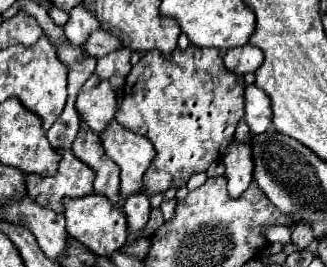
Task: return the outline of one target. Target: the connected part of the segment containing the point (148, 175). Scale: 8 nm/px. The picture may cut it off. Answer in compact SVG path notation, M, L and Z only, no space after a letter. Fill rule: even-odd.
M192 45L188 47L188 51L176 49L176 53L172 53L170 57L162 57L162 55L156 53L156 51L142 55L142 59L132 67L130 75L126 77L126 85L124 85L124 89L122 89L122 103L120 103L118 113L116 113L116 121L118 121L122 127L126 127L126 129L130 129L130 131L134 131L134 133L138 133L138 135L144 135L146 139L152 141L152 145L154 145L154 149L156 149L156 157L152 159L148 171L144 173L144 193L146 193L148 197L154 197L154 195L158 195L158 193L166 193L168 189L180 189L180 187L184 187L186 181L188 181L194 173L206 171L206 169L210 167L210 163L214 163L218 157L224 157L224 153L228 151L228 145L230 145L230 141L232 141L232 135L234 135L234 131L236 131L236 127L238 127L238 123L240 123L242 117L244 117L244 79L242 79L240 75L228 73L228 69L224 69L224 63L222 63L222 57L220 57L220 51L218 51L218 49L194 49Z

